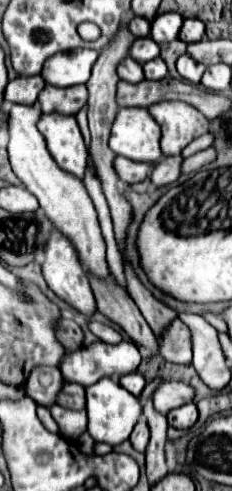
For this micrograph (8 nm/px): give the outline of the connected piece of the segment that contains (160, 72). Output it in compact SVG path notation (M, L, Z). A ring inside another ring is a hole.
M155 58L153 62L143 64L143 72L147 80L161 80L167 76L167 64L161 58Z

